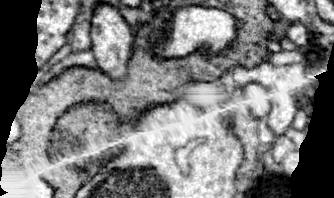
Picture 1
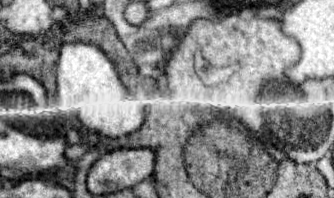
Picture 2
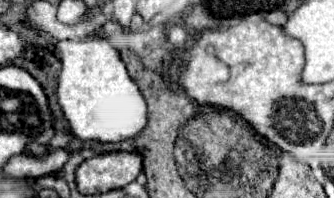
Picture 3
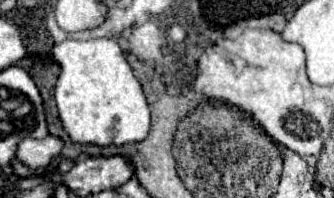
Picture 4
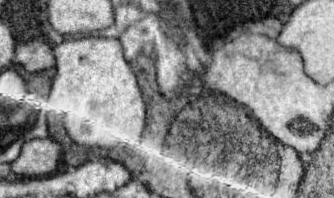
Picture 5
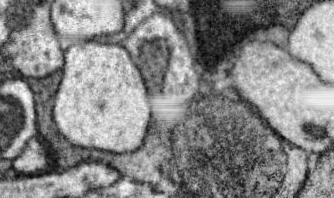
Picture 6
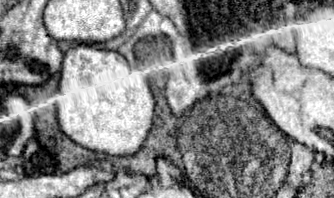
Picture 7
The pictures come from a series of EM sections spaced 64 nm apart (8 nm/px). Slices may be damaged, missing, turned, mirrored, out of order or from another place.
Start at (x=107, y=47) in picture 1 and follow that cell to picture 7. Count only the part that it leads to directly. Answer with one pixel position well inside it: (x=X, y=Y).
(x=40, y=192)

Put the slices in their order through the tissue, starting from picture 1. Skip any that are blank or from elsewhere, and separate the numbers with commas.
1, 2, 3, 4, 5, 6, 7

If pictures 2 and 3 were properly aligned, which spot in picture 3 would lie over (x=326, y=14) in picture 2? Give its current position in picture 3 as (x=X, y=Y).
(x=331, y=14)

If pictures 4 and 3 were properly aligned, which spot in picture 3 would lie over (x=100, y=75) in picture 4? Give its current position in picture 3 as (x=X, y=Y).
(x=100, y=75)

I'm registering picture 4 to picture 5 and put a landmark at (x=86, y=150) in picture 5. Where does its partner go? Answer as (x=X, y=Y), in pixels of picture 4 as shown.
(x=81, y=149)

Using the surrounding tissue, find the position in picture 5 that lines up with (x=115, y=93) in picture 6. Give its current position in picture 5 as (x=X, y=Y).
(x=110, y=92)

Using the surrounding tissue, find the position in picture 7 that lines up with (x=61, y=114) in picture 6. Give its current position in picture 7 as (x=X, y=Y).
(x=64, y=112)

